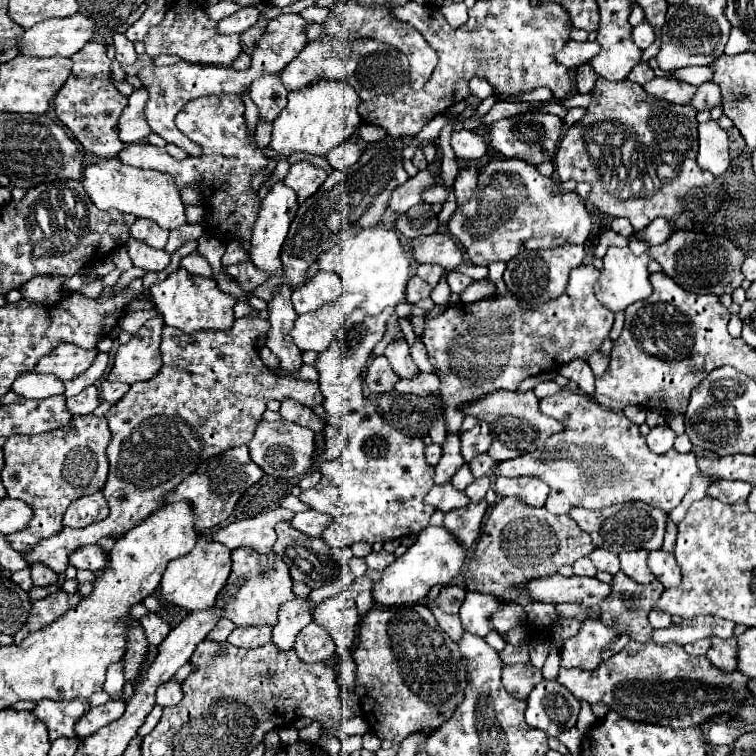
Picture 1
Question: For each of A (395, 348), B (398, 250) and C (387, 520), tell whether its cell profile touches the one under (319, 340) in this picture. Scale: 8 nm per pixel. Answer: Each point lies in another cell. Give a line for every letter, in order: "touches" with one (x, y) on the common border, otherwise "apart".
A: apart
B: touches (356, 293)
C: touches (337, 331)

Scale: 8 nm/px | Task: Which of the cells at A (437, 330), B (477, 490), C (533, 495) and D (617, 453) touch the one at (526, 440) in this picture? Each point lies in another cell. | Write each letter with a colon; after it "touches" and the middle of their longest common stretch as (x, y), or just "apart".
A: touches (488, 395)
B: apart
C: apart
D: touches (547, 438)

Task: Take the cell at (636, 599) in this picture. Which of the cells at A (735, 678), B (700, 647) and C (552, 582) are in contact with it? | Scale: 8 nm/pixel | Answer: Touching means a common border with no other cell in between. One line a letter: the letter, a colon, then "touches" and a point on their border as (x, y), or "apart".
A: touches (641, 641)
B: apart
C: touches (606, 596)

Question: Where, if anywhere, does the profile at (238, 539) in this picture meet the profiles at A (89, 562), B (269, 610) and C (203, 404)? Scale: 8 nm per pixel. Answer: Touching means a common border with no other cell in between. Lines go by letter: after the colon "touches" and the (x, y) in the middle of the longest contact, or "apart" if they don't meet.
A: apart
B: touches (253, 549)
C: apart

